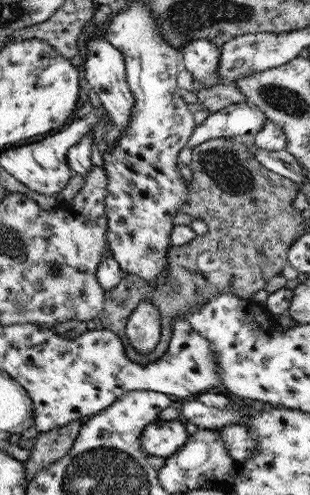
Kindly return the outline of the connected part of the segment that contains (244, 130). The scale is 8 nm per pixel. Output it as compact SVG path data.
M248 102L229 104L209 114L188 138L188 148L218 138L251 138L266 124L264 113Z

